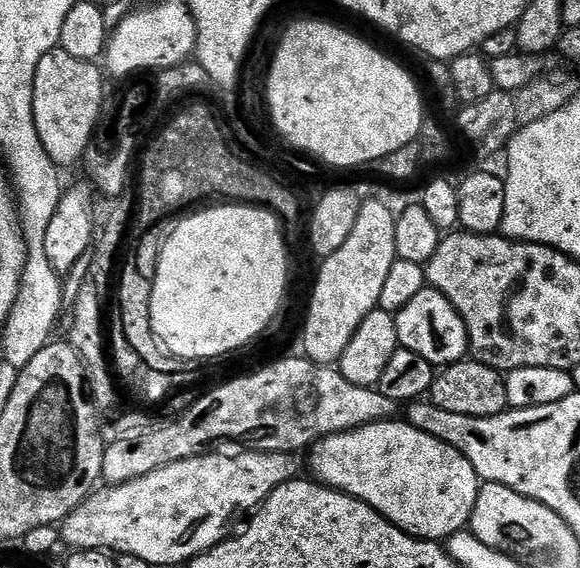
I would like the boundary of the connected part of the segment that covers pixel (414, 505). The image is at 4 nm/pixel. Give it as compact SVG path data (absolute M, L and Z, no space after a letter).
M378 420L368 426L359 426L356 430L345 430L342 434L330 434L327 439L325 454L329 462L317 462L313 470L322 474L326 487L350 494L379 512L393 526L398 526L412 538L426 542L440 543L448 540L452 534L466 529L470 525L475 508L475 500L483 485L475 468L452 446L446 446L435 436L419 432L419 428L409 425L404 420L389 422Z

